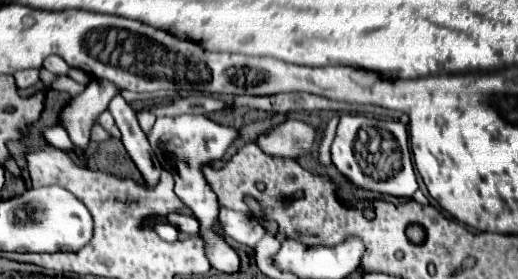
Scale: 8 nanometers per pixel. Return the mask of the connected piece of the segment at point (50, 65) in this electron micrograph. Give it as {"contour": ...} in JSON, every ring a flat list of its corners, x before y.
{"contour":[[50,55,50,57,46,57,46,61,44,61,44,69,48,69,48,71,54,73,54,75,68,75,68,71,70,71,68,63,66,63,62,57,58,57,58,55]]}

